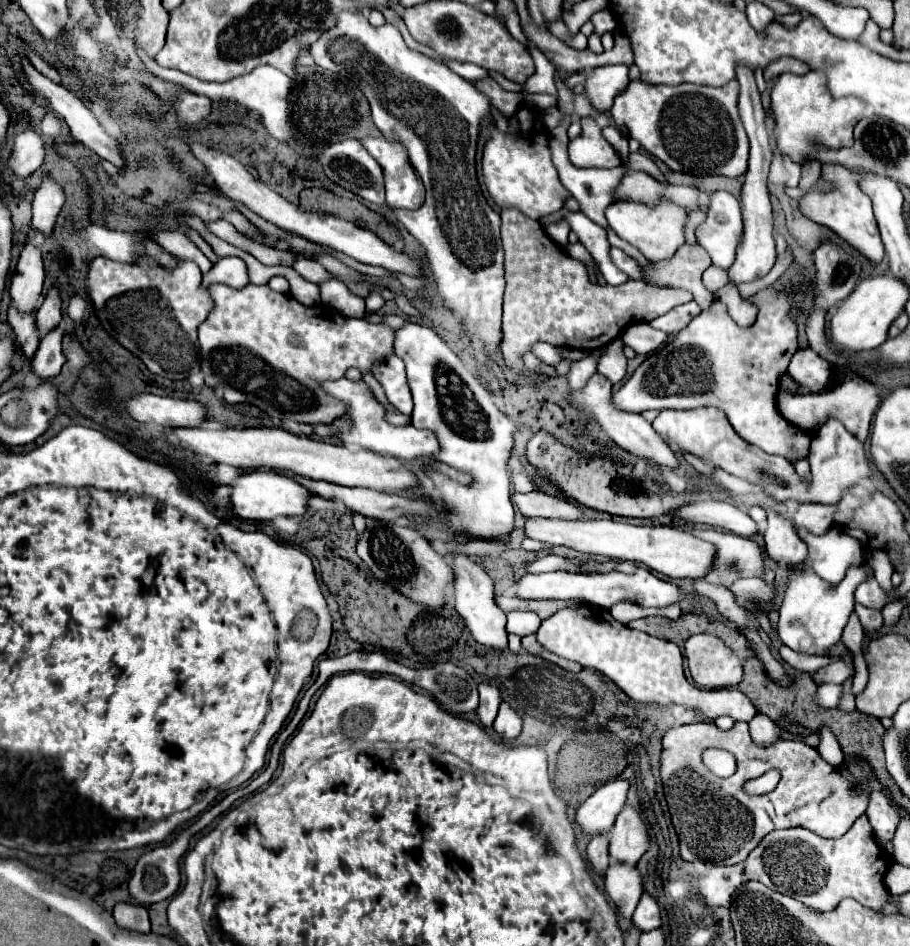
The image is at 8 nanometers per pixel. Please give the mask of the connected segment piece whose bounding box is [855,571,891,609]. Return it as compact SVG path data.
M867 573L867 579L855 589L855 601L861 601L861 605L865 607L875 607L875 609L883 609L885 603L889 603L891 599L887 597L887 593L883 593L883 589L877 585L873 573Z

